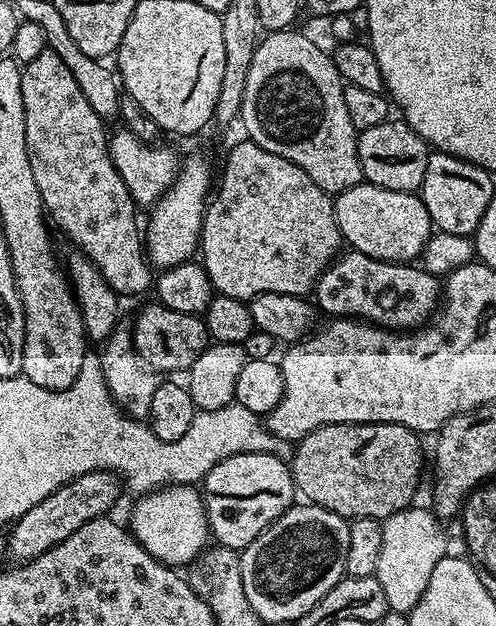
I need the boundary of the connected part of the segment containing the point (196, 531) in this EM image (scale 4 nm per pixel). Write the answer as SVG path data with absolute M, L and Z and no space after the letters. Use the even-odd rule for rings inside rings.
M163 485L137 498L130 513L128 528L139 545L158 561L171 567L186 567L207 548L211 536L210 520L206 517L206 503L194 485Z

